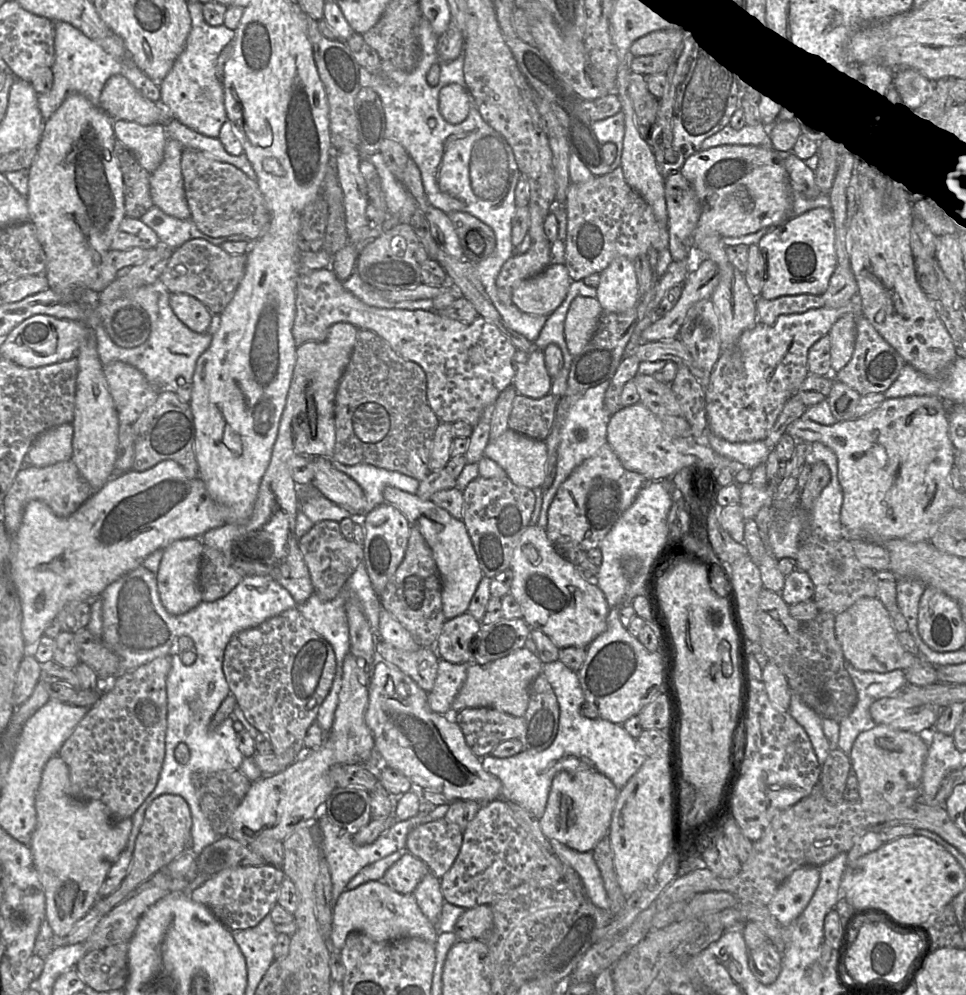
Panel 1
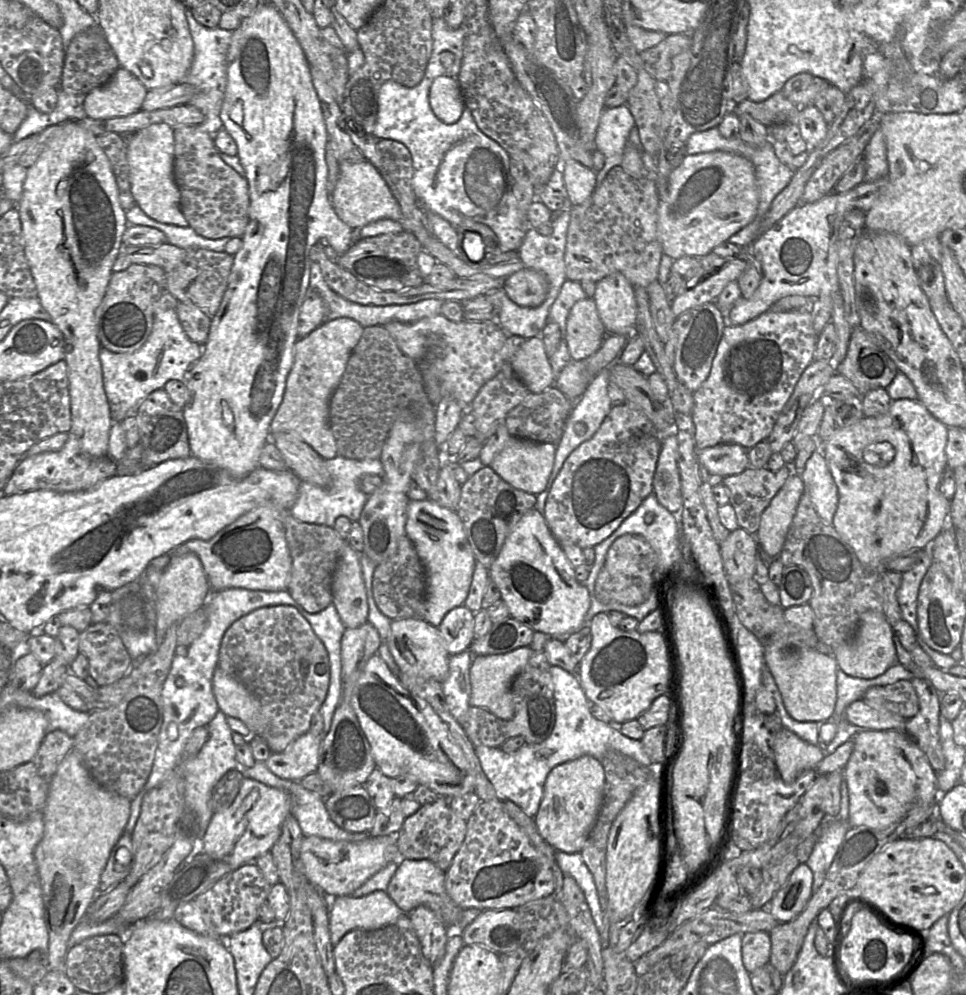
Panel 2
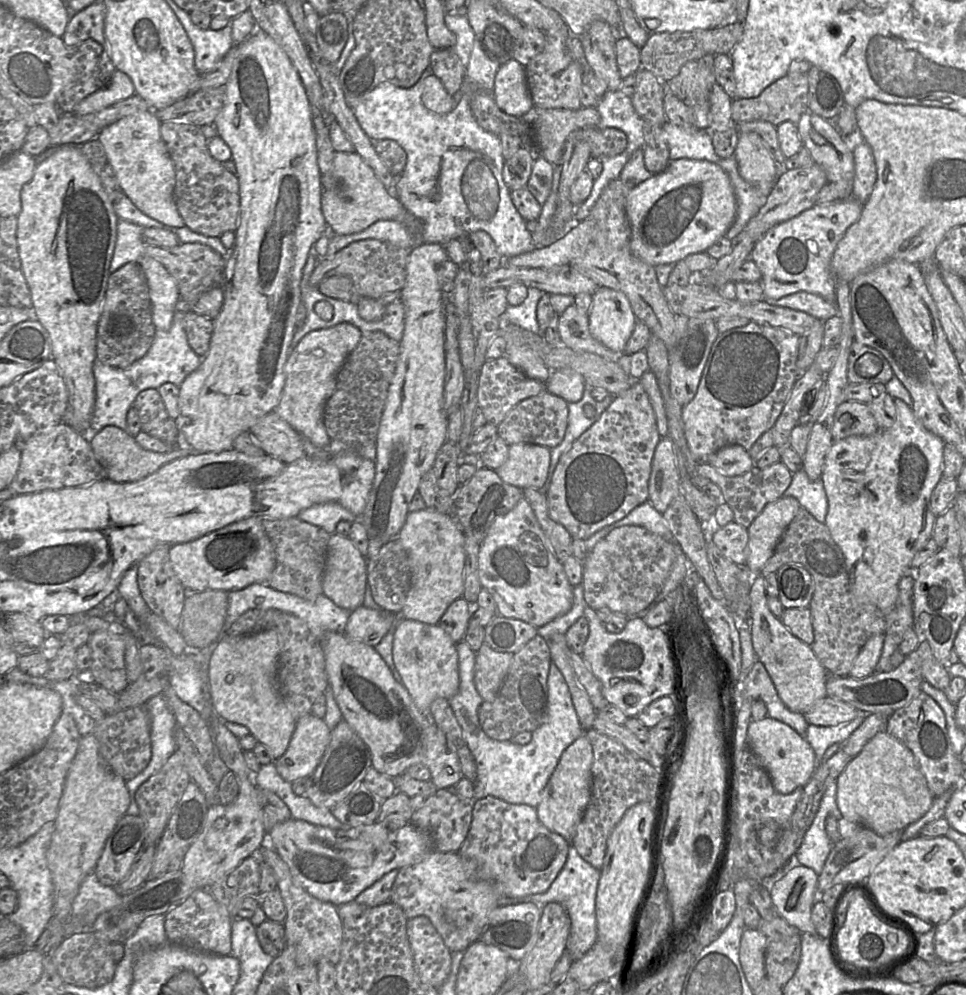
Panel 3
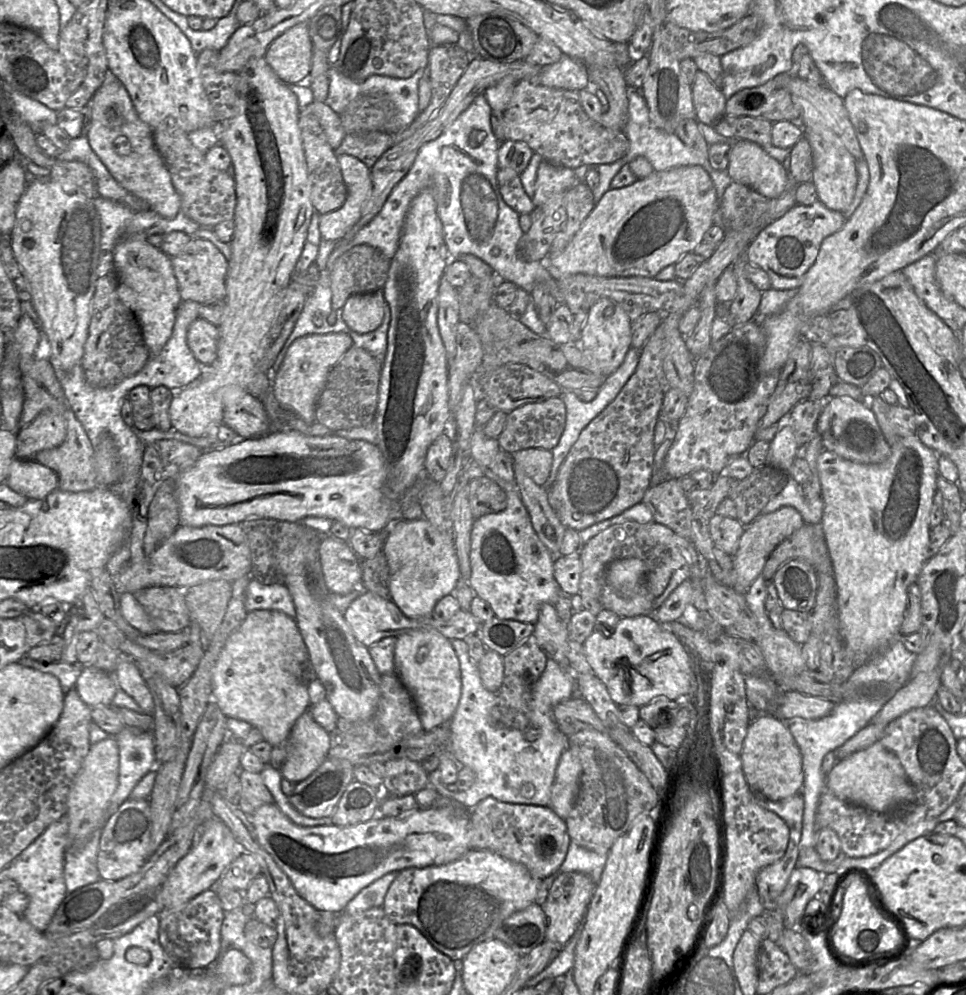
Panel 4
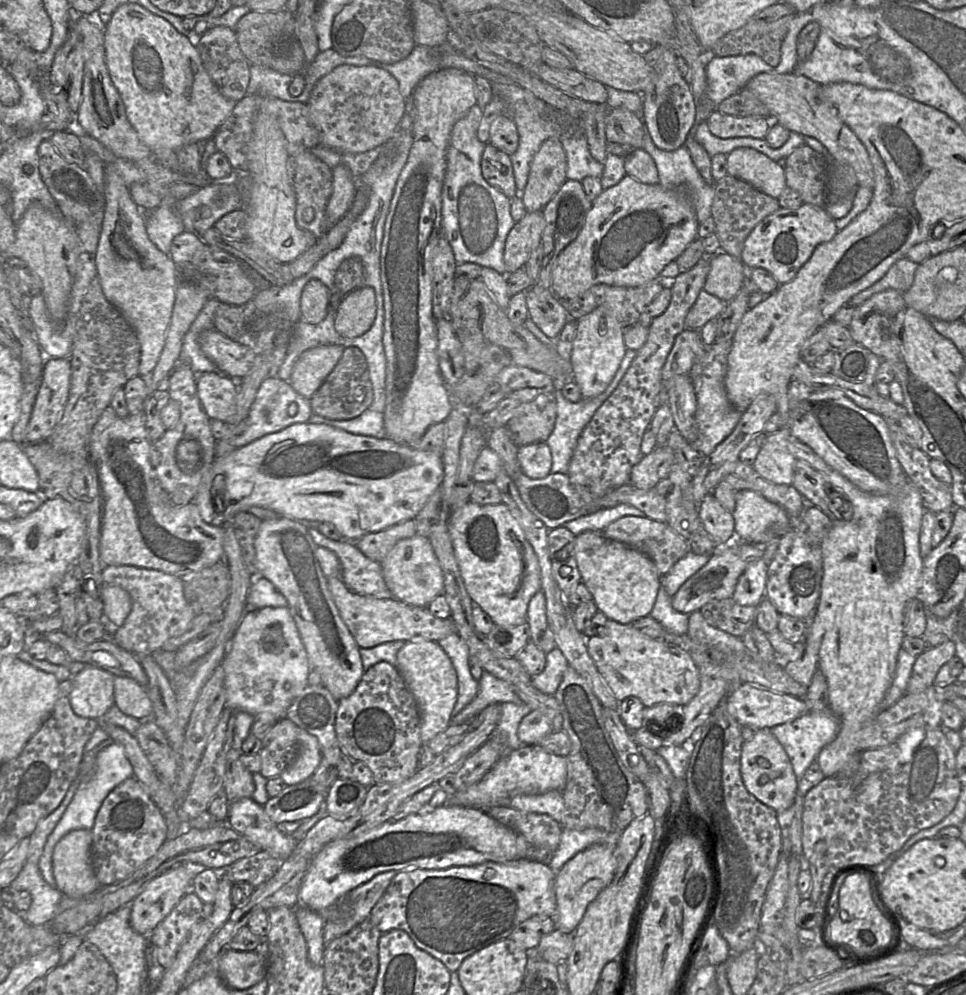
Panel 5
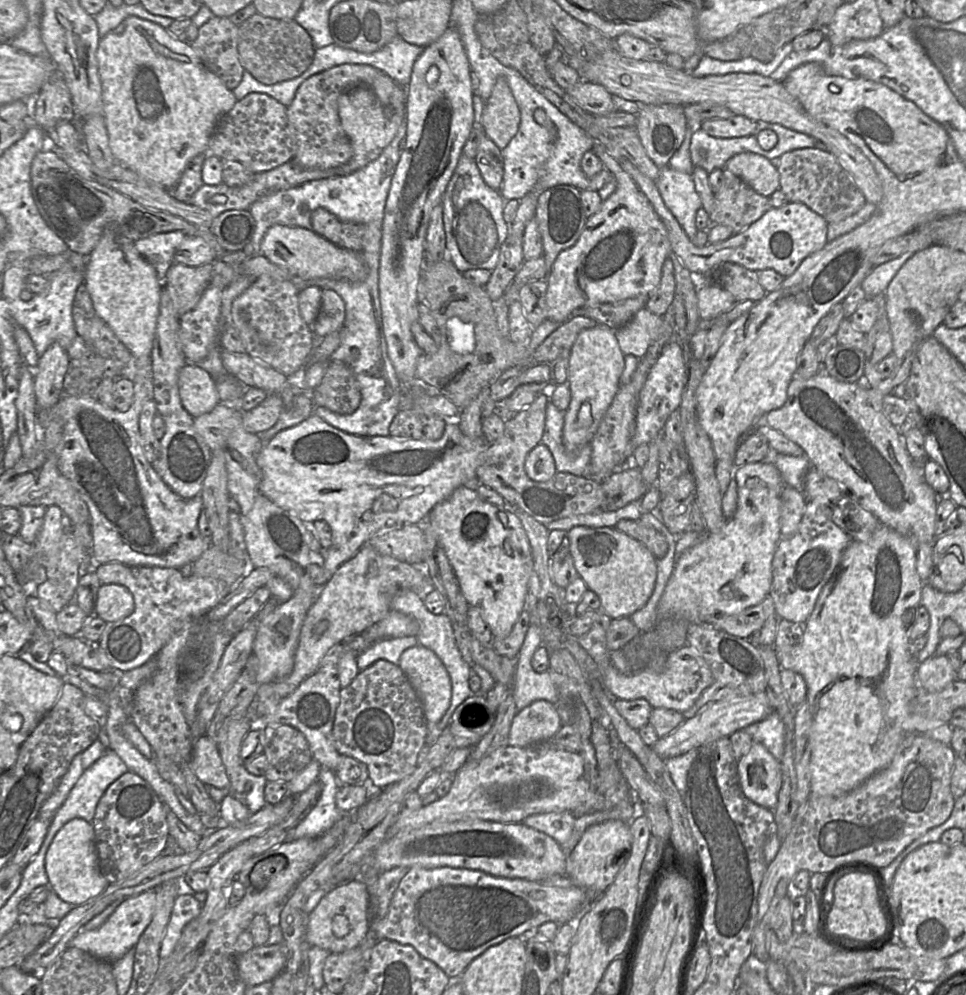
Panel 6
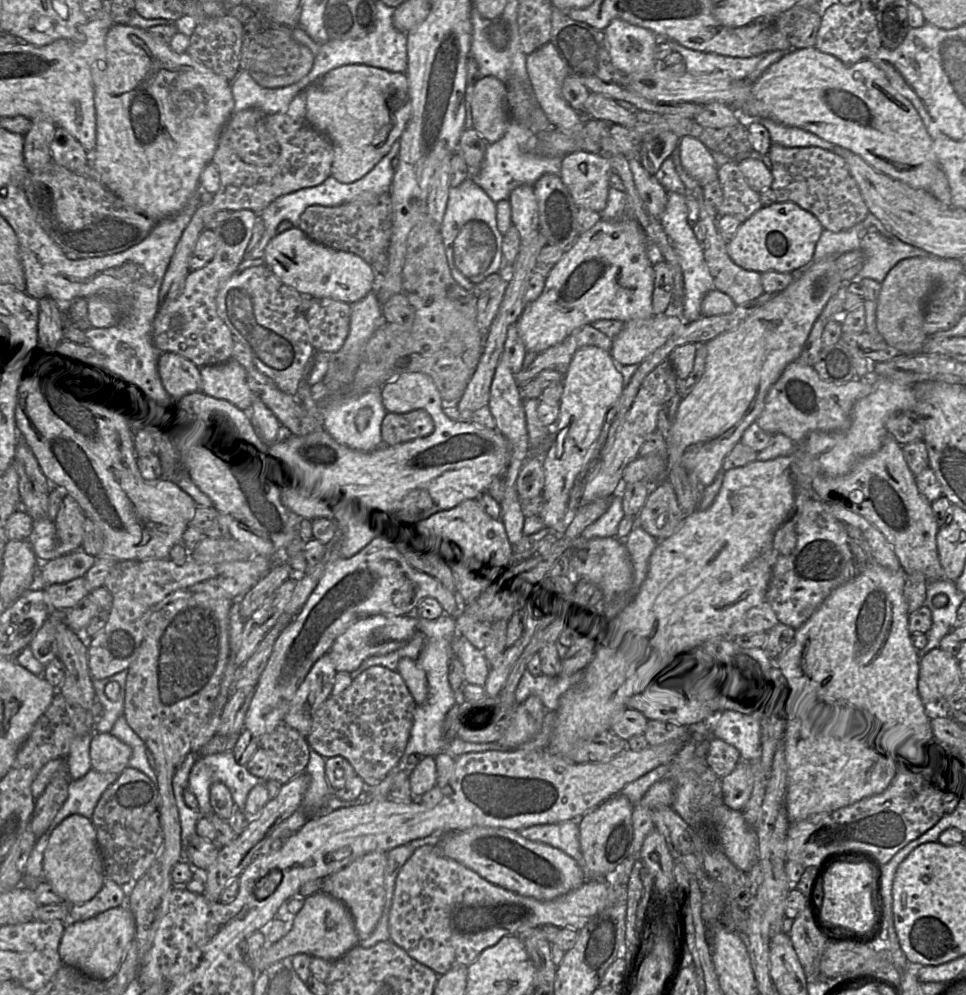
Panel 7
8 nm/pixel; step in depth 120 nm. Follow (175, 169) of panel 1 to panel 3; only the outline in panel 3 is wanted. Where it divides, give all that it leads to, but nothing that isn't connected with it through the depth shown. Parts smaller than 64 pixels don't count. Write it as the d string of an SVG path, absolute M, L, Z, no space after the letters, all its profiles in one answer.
M144 110L107 125L99 131L96 138L104 147L122 191L132 203L146 215L164 225L183 227L185 222L178 211L175 200L175 169L168 149L161 137L160 126L161 120L155 112L153 110Z

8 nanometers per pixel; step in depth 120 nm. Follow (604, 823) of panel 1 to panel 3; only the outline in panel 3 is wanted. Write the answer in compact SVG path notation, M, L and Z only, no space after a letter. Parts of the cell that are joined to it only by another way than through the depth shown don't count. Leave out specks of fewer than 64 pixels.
M584 734L562 753L536 808L539 821L570 844L591 798L592 763L592 746Z

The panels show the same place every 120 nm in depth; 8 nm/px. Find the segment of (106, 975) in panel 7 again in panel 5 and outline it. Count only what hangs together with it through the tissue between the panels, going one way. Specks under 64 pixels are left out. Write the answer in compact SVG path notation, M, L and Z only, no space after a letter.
M195 863L178 864L150 881L131 902L130 925L137 933L149 935L173 910L181 898L190 891L192 881L205 866Z

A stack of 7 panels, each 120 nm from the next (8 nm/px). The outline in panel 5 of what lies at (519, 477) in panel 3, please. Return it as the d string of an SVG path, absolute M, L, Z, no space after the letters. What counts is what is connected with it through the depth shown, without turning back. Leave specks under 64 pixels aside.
M545 442L523 446L518 450L522 472L531 479L546 478L552 468L552 454Z

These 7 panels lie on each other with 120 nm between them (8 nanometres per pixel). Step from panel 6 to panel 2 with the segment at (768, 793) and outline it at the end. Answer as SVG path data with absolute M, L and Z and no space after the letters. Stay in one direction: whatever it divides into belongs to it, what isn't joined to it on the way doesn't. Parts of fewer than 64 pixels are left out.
M785 727L773 737L772 750L777 772L785 783L792 783L807 769L816 769L824 758L819 746L800 739Z

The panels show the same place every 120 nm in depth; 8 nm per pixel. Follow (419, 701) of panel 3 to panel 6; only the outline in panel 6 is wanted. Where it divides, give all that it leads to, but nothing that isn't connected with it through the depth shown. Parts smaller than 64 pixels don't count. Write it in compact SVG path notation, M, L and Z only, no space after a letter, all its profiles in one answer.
M417 644L403 652L399 667L422 703L427 727L434 726L451 703L451 680L444 664L432 650Z

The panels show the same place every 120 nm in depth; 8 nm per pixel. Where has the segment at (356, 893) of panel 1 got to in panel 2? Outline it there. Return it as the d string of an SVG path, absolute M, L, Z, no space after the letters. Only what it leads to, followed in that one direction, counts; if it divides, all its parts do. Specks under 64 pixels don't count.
M374 891L362 897L352 895L339 896L330 899L330 934L333 946L348 932L354 929L377 930L394 924L398 918L406 914L389 897L387 891Z

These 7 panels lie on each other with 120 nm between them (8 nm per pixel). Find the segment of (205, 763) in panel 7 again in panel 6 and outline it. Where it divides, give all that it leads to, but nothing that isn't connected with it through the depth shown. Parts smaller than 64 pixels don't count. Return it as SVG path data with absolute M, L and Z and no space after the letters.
M244 765L238 770L230 770L230 784L226 788L216 788L207 785L209 796L216 803L220 803L225 796L233 795L242 801L250 810L251 814L257 813L267 805L265 800L265 776L256 776L247 771Z

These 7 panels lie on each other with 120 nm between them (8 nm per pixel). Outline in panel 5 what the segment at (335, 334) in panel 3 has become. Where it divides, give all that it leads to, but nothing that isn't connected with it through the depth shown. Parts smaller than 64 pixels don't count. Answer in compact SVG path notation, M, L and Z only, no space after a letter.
M322 345L304 351L288 380L294 391L310 400L334 370L344 350L340 345Z

